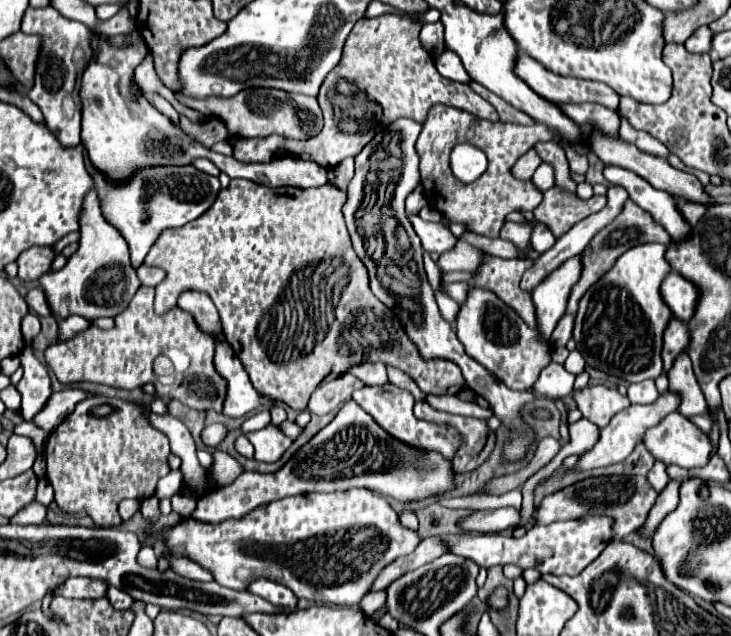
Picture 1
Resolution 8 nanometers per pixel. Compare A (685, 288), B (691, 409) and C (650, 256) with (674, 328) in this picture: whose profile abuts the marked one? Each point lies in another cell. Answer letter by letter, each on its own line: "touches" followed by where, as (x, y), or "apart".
A: touches (680, 319)
B: touches (676, 359)
C: touches (662, 343)

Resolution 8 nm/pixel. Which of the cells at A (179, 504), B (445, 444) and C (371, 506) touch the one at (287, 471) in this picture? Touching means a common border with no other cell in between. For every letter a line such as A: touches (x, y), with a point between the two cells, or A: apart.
A: touches (194, 509)
B: touches (396, 437)
C: touches (289, 496)

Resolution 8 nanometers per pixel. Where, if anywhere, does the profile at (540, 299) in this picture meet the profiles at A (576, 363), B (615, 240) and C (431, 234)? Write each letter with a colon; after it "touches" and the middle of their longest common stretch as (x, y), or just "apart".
A: apart
B: touches (575, 284)
C: apart

